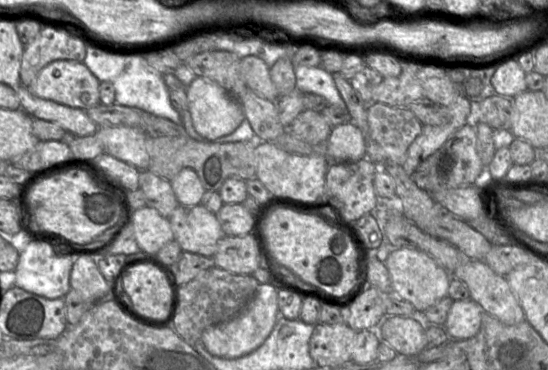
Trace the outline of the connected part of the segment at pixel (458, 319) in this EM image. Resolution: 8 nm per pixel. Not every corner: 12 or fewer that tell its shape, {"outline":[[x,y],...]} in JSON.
{"outline":[[455,300],[444,328],[451,340],[480,330],[482,309],[473,300]]}

